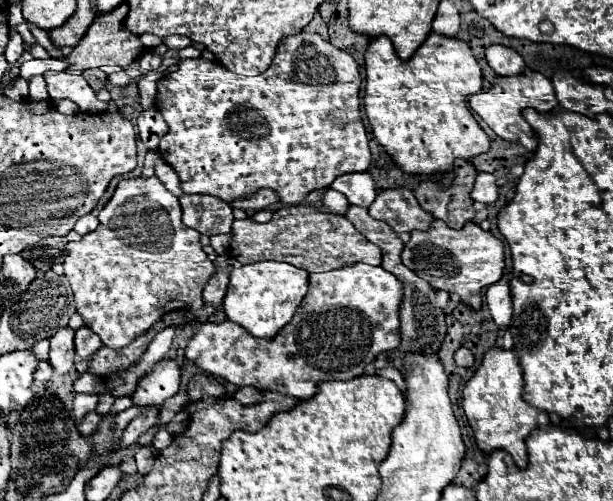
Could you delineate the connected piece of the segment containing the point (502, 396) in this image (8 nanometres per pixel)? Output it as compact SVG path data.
M492 347L484 353L480 367L470 377L470 381L462 391L462 407L474 431L476 445L486 453L490 453L492 449L508 451L518 467L528 465L524 439L538 425L536 421L538 409L528 405L522 395L524 395L524 381L518 357L514 351L500 347Z

